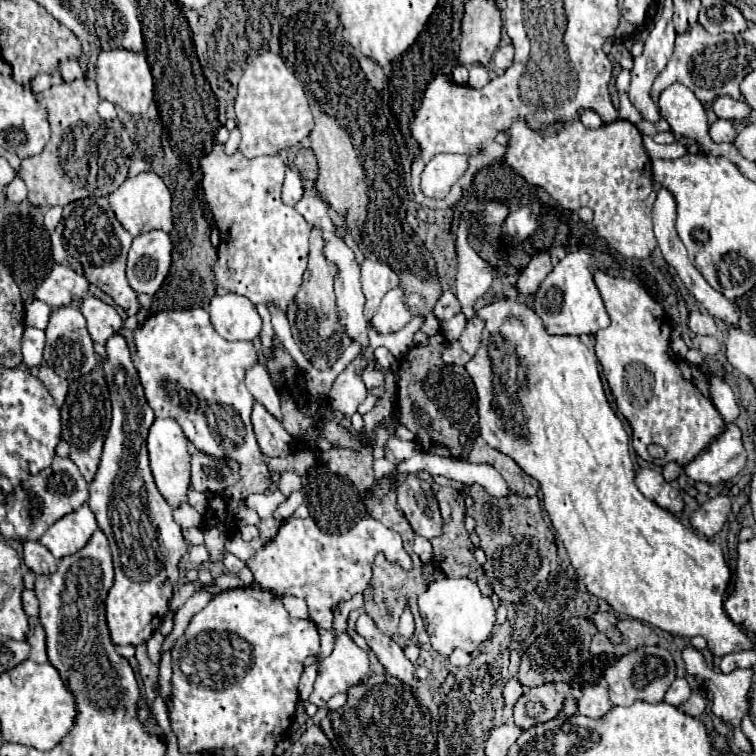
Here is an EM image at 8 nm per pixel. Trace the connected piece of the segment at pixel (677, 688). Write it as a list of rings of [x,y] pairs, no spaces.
[[[675,678],[675,682],[671,684],[671,688],[665,694],[665,702],[673,704],[673,706],[679,706],[681,702],[685,702],[689,698],[689,692],[691,692],[691,688],[689,688],[687,680],[685,678]]]

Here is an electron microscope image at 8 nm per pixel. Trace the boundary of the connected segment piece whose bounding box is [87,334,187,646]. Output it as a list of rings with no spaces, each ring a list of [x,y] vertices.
[[[115,334],[107,340],[107,360],[103,362],[105,380],[111,394],[111,406],[113,406],[113,420],[111,428],[107,432],[105,444],[103,444],[103,456],[95,474],[95,480],[89,484],[89,508],[97,516],[99,528],[107,534],[109,546],[113,550],[113,566],[115,566],[115,582],[107,594],[105,600],[105,616],[107,616],[107,628],[113,644],[143,644],[147,642],[153,632],[159,628],[165,612],[167,612],[167,600],[171,598],[177,582],[179,582],[179,560],[187,552],[187,542],[183,538],[181,528],[173,520],[173,510],[165,502],[165,498],[159,494],[151,468],[149,468],[149,456],[147,456],[147,432],[155,420],[155,414],[151,412],[145,396],[143,386],[139,382],[137,370],[131,362],[131,354],[127,350],[127,342],[123,336]]]

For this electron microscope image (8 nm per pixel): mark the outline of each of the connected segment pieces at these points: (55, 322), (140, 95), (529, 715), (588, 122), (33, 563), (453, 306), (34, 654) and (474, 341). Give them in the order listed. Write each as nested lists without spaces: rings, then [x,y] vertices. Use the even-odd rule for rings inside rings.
[[[61,306],[51,312],[49,326],[45,330],[47,344],[45,344],[45,362],[63,378],[75,380],[97,366],[97,356],[93,350],[93,340],[89,338],[85,318],[77,306]]]
[[[123,48],[103,50],[97,58],[95,82],[97,82],[101,100],[107,100],[107,102],[119,106],[123,112],[127,112],[131,116],[145,114],[153,100],[153,76],[151,76],[151,68],[145,60],[145,54],[137,54],[137,52],[123,50]]]
[[[543,684],[529,688],[525,694],[521,694],[521,698],[515,704],[515,724],[529,726],[529,722],[543,724],[547,720],[553,720],[561,712],[563,700],[565,692],[557,684]],[[521,720],[529,722],[523,724]]]
[[[583,110],[583,112],[581,112],[581,122],[583,122],[587,128],[599,128],[599,126],[603,126],[603,120],[601,120],[593,110]]]
[[[25,540],[23,542],[23,562],[35,574],[51,574],[57,568],[57,562],[51,556],[51,552],[37,540]]]
[[[445,290],[443,296],[439,298],[439,302],[433,308],[433,314],[437,316],[437,320],[447,320],[451,316],[455,316],[461,310],[461,304],[457,300],[457,296],[451,290]]]
[[[37,624],[31,632],[31,636],[27,638],[29,646],[31,646],[31,660],[37,662],[37,664],[43,664],[47,662],[47,644],[45,644],[45,632],[43,632],[43,626]]]
[[[473,316],[473,318],[467,322],[467,326],[465,326],[465,330],[463,330],[461,338],[459,338],[463,350],[469,352],[471,356],[473,356],[473,354],[477,352],[477,348],[479,348],[481,332],[483,332],[483,320],[479,320],[479,316]]]

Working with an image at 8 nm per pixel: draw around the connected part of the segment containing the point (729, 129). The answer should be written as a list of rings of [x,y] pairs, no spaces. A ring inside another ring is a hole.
[[[715,120],[709,126],[709,136],[713,142],[721,144],[721,142],[733,142],[735,140],[735,126],[729,120]]]

